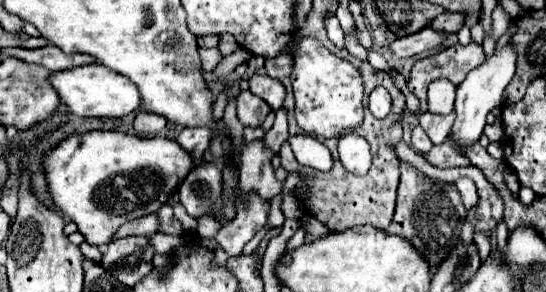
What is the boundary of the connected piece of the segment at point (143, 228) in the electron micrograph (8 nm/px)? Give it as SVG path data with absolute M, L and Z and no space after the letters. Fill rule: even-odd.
M149 214L149 216L143 216L143 218L137 218L137 220L131 220L131 222L121 224L119 230L115 232L113 240L125 238L125 236L151 236L151 234L157 232L157 228L159 228L157 216L155 214Z

